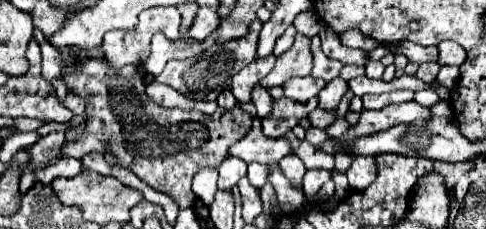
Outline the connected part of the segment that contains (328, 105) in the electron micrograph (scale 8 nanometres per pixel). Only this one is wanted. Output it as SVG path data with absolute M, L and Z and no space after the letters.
M336 77L334 81L330 81L320 93L318 93L318 97L320 97L320 107L324 107L324 109L336 109L336 101L342 97L342 93L348 89L346 87L348 83L342 79L342 77Z

